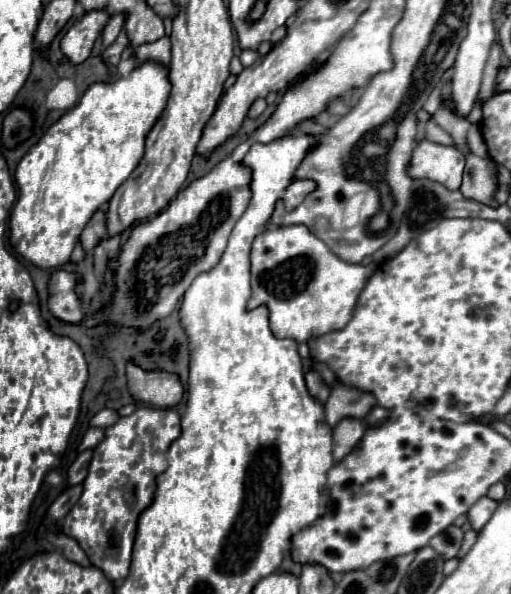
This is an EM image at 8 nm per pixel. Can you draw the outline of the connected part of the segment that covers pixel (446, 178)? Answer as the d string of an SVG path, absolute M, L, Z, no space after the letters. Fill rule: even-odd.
M429 140L417 142L407 174L411 178L429 178L443 184L449 190L457 190L461 184L465 158L455 146L441 146Z

